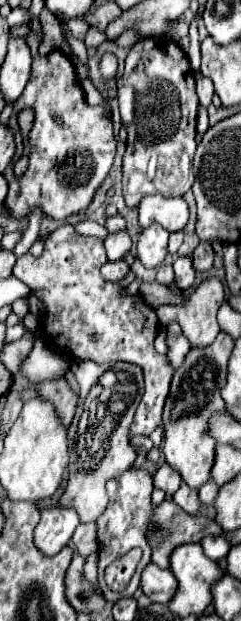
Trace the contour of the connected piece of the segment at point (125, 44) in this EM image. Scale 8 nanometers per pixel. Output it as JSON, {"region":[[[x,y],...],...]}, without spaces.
{"region":[[[127,30],[127,32],[123,32],[123,34],[115,40],[115,44],[117,44],[119,48],[131,48],[139,38],[141,38],[139,32],[135,32],[135,30]]]}

